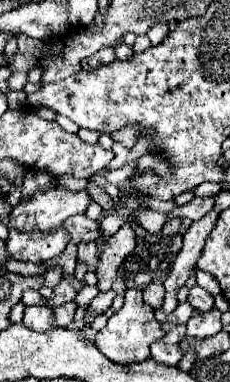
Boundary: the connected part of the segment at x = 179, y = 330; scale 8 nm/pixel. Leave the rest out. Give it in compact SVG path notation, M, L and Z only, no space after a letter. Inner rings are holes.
M171 324L169 332L159 340L163 343L152 343L150 346L151 358L159 364L167 364L167 366L177 366L177 362L181 360L181 350L179 350L179 342L185 336L185 324Z

